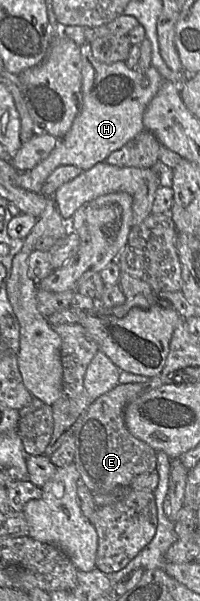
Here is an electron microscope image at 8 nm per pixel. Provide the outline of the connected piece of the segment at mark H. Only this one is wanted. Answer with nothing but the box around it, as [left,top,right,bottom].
[16,42,164,193]

